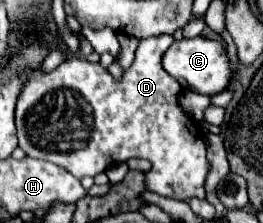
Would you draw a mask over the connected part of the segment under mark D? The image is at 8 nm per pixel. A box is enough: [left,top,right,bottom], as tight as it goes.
[16,36,208,200]

